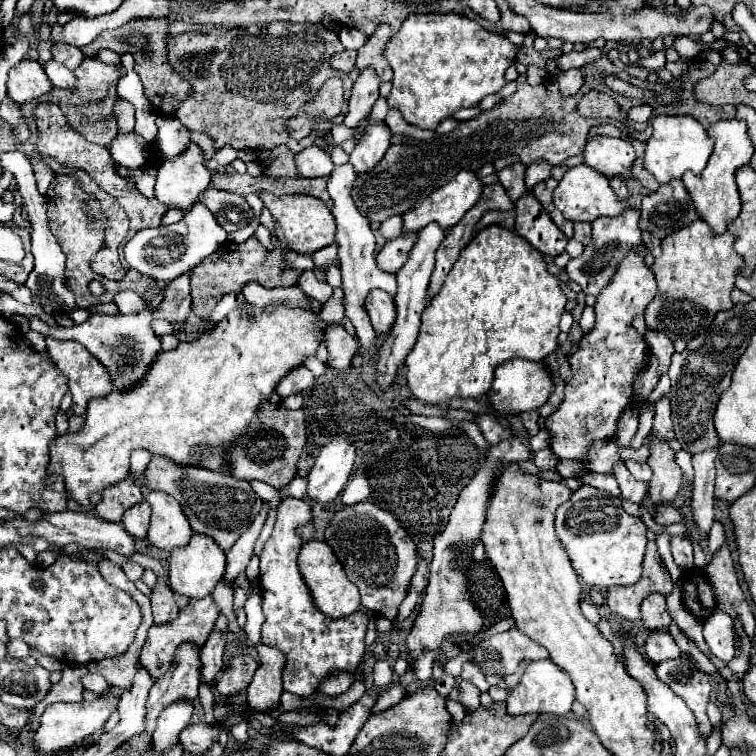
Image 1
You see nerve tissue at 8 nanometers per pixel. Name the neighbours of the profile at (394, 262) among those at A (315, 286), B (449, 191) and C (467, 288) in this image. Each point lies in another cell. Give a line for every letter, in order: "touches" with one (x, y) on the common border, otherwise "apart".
A: apart
B: touches (410, 232)
C: apart

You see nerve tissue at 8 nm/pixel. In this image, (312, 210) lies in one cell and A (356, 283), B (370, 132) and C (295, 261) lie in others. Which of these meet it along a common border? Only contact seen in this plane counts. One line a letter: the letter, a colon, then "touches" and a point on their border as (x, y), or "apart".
A: touches (335, 223)
B: apart
C: touches (296, 252)

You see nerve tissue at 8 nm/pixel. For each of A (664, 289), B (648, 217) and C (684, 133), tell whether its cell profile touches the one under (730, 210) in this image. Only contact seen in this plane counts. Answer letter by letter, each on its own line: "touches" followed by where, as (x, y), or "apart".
A: touches (710, 229)
B: touches (690, 198)
C: touches (706, 161)

